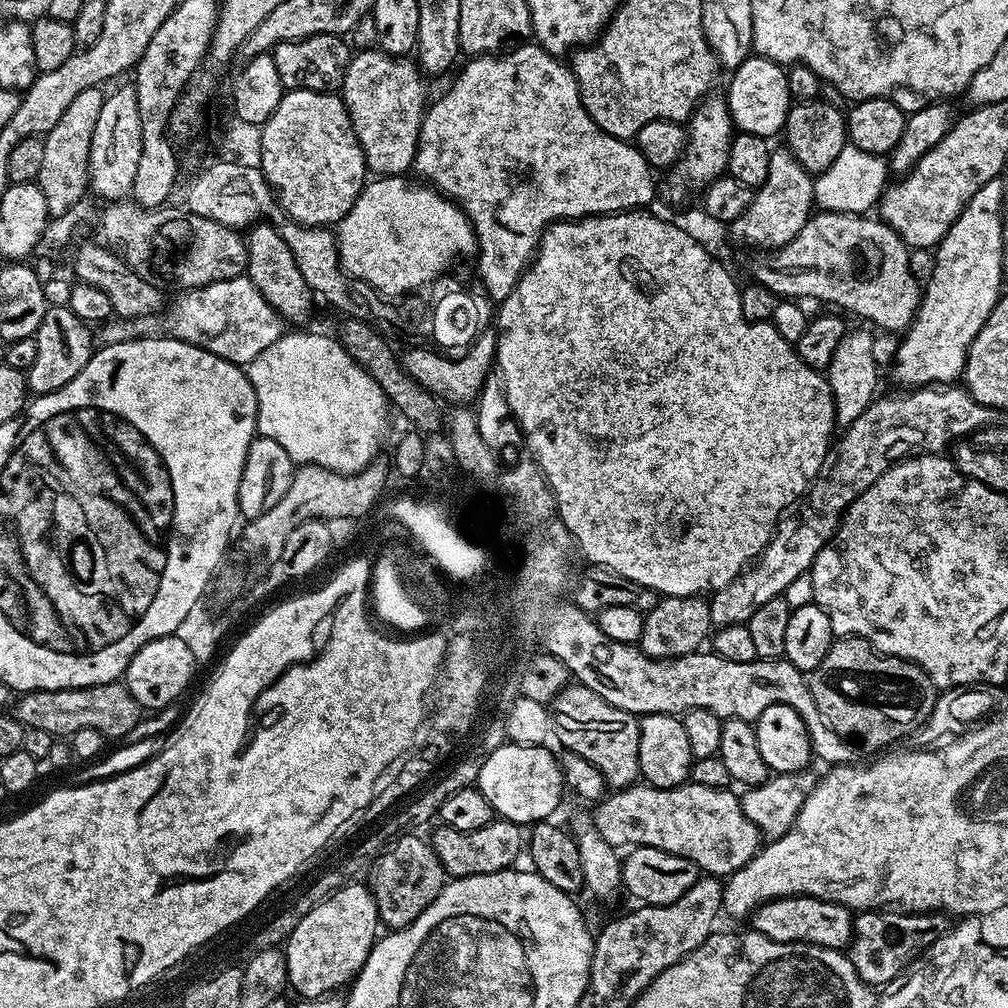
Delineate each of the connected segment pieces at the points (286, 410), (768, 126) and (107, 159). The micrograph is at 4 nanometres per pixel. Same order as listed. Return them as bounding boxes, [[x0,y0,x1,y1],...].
[[246,330,390,475],[726,55,794,138],[88,87,142,202]]

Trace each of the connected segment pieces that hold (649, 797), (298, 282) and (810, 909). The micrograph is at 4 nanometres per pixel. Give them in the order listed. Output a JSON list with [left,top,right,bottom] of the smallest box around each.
[[591,782,762,878],[246,222,314,326],[750,896,853,949]]

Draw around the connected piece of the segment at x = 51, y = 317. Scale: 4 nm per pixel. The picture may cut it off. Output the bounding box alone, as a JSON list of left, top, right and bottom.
[26,307,94,394]

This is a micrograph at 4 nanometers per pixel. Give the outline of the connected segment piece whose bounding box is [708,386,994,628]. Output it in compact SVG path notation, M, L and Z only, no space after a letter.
M925 386L900 390L897 396L883 396L873 400L872 405L849 428L843 429L841 436L844 437L841 440L839 437L828 449L826 458L820 467L820 474L812 481L812 487L808 489L802 503L795 511L781 519L776 526L776 531L772 533L770 542L760 551L754 563L745 568L739 576L734 577L725 588L719 588L716 592L711 593L708 609L716 628L725 628L728 624L747 624L754 610L758 610L758 606L770 602L770 598L783 596L786 586L790 586L794 578L805 575L811 569L814 558L818 558L818 554L836 533L836 527L840 525L840 519L844 517L847 508L862 493L870 490L870 486L874 486L874 482L882 478L886 469L905 459L909 453L912 456L943 453L945 451L943 448L947 444L948 447L955 445L957 440L993 423L993 409L979 404L969 392L960 386Z

